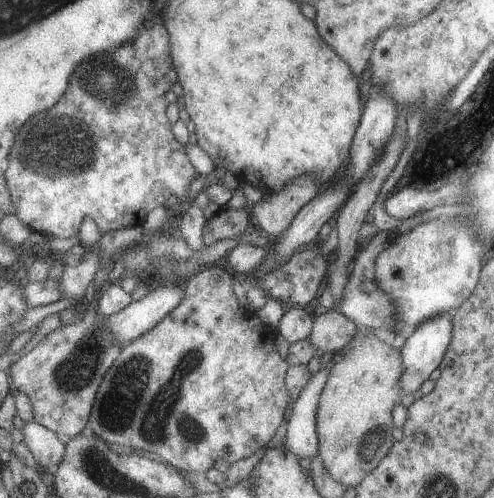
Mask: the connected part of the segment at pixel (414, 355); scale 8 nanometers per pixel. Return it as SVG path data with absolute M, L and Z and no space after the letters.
M441 314L437 318L431 318L427 322L423 322L417 326L416 330L408 333L408 338L404 342L404 347L401 349L405 364L405 374L401 378L401 390L404 394L414 393L419 395L419 388L425 380L429 380L429 376L440 368L444 361L445 355L448 353L449 346L452 345L453 331L453 314Z

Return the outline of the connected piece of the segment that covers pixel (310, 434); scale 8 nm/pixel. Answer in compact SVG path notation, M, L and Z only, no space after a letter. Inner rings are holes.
M338 354L311 377L307 388L301 392L299 400L293 402L287 419L285 446L296 454L297 458L313 458L320 454L320 436L318 433L318 408L321 394L329 380L331 368Z

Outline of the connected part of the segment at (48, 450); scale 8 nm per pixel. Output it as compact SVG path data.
M37 421L26 423L21 429L25 435L26 446L38 467L43 466L47 471L51 468L56 472L65 458L66 440Z

